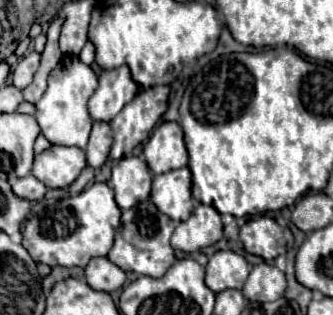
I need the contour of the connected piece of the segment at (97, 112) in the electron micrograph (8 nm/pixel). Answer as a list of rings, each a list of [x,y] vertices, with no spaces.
[[[126,66],[104,70],[100,74],[100,86],[88,100],[88,110],[94,120],[110,122],[138,92],[136,82]]]

